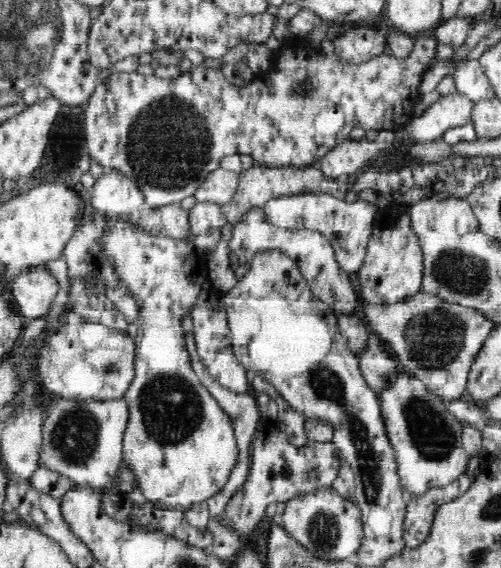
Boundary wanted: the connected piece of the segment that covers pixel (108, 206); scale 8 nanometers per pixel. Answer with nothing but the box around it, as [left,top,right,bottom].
[91,169,144,216]

